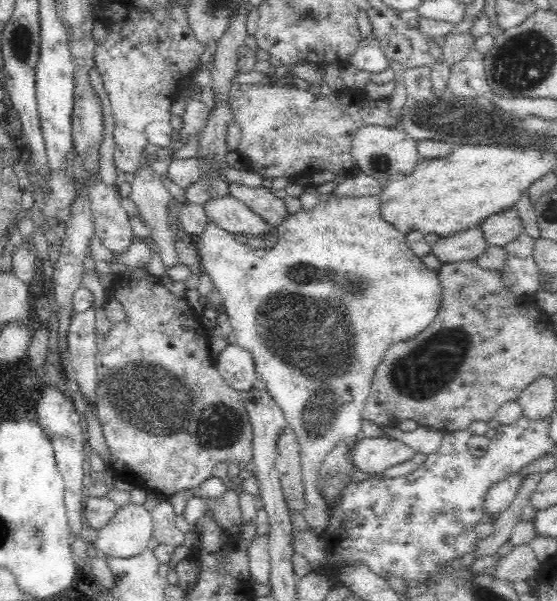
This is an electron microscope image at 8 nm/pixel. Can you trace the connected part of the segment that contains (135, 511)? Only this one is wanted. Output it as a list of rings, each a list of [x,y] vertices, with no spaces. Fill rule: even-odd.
[[[143,504],[118,508],[111,521],[98,530],[95,551],[111,558],[139,555],[154,536],[152,515]]]

